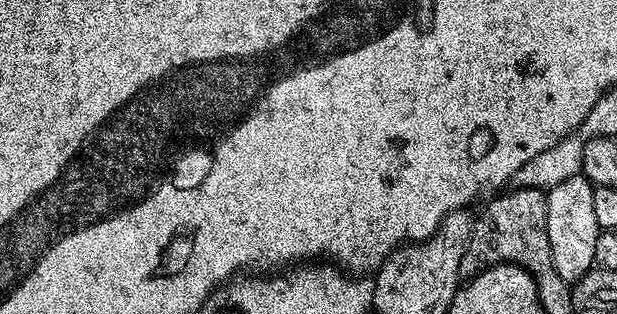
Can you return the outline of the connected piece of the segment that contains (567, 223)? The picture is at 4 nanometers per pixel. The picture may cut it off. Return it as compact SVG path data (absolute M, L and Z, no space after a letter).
M579 174L567 177L567 181L559 181L559 185L548 188L545 196L547 209L547 241L551 241L551 261L555 265L555 273L563 277L571 285L592 271L595 264L595 241L601 226L595 221L595 193L593 184Z

